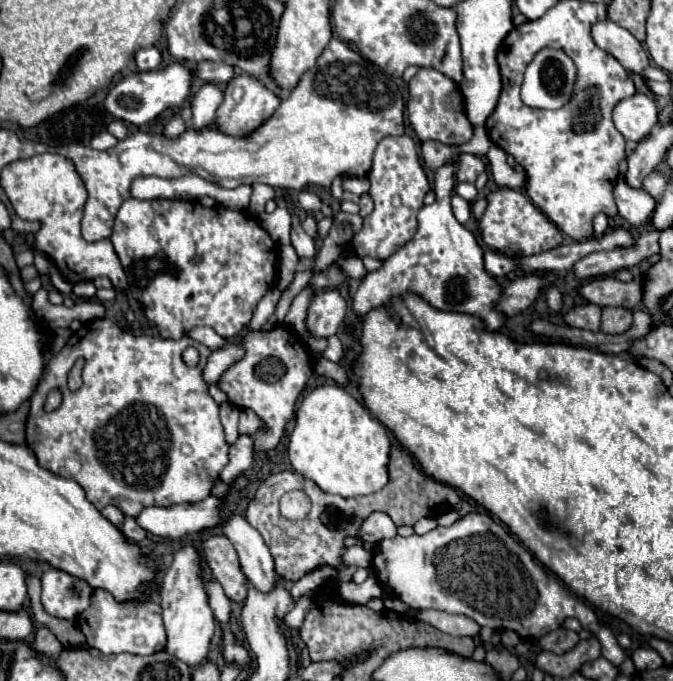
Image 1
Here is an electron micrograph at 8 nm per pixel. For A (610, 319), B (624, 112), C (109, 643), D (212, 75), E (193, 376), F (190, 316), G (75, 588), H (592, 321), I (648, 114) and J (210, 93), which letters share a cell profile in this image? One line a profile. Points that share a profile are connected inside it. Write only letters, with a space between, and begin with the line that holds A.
A
B I
C
D
E
F
G
H
J

